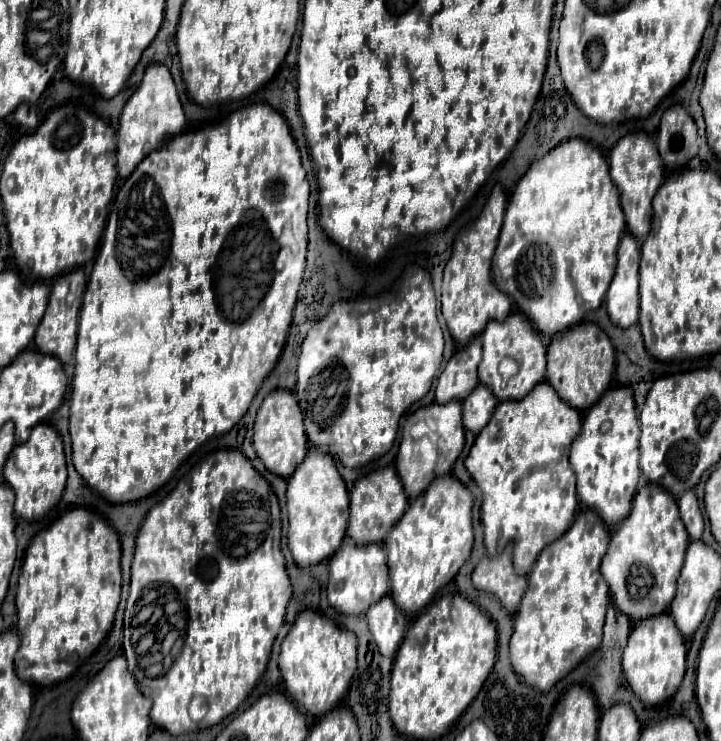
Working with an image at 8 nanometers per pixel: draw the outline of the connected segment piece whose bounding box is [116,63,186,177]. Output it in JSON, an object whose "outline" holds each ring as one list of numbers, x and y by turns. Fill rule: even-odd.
{"outline":[[150,63,144,71,144,79,138,85,138,89,132,93,132,97,126,101,120,125,118,125,118,155,116,165,120,177,128,177,134,167,156,147,162,145,162,141,170,135,178,135,184,129,184,111,182,103,178,99,172,75,166,65,162,63]]}

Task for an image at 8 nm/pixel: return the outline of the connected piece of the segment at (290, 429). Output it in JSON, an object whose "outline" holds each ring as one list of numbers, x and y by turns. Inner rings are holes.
{"outline":[[274,389,264,397,256,415,252,439,258,457,264,461,270,473,276,473,280,477,290,477,296,471,296,467,304,461,308,453,308,439,302,423,302,413,298,411,298,401,294,399,292,391]]}

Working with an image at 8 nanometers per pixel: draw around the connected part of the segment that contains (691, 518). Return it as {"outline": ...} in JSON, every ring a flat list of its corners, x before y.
{"outline":[[692,489,684,491,678,497,678,507,680,507,680,517,686,525,686,531,688,531,690,539,700,539,702,529,704,529,704,521,702,521,702,513,698,509,698,499,696,499]]}

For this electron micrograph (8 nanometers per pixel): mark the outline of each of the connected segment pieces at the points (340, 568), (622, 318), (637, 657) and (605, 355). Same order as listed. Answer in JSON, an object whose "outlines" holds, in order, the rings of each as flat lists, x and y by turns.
{"outlines":[[[346,537,340,549,328,559,330,563,330,581,328,581,328,601,340,613,362,615,366,609,376,603,380,597,390,593,390,577,386,567,384,547,378,543,356,545,350,537]],[[626,233,620,239,616,255,616,271,606,293,606,309,610,319,628,329,638,321,640,297,638,297,638,265,640,265,640,245,634,235]],[[670,613,652,615,634,623,622,655,622,669,632,691,646,705,658,705,676,693,686,671,686,641,674,619,670,619]],[[578,323,578,327,570,327,566,335,554,335,548,345,546,381,566,403,576,409,588,409,590,405,594,405,610,387,612,373,614,347,608,335,596,323]]]}

